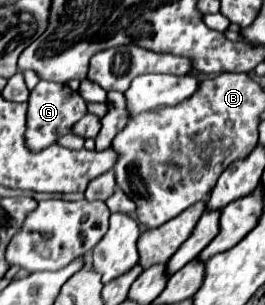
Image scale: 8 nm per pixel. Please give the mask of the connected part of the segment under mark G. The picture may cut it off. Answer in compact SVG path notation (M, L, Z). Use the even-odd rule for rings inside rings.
M42 80L32 92L28 100L28 130L26 130L26 144L30 150L38 152L50 144L54 144L60 136L68 134L70 128L86 114L84 98L70 90L66 84L46 82Z

